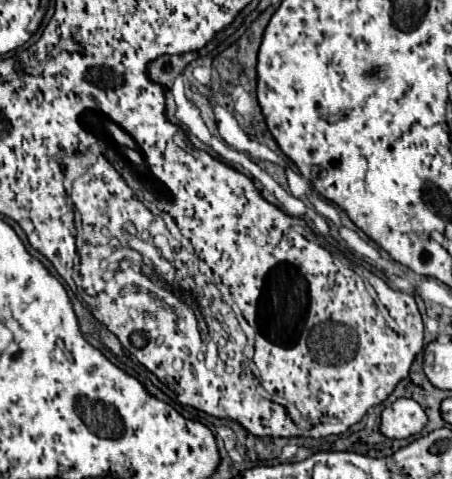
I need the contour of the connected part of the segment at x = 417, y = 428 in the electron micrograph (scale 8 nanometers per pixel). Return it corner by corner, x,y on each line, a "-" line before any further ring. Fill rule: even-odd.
399,398
393,404
385,406
385,410
381,412
379,430
387,438
403,440
421,432
425,422
427,422
427,416
415,400

